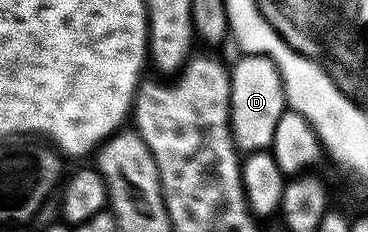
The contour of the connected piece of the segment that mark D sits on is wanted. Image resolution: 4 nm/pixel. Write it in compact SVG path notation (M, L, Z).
M247 54L230 70L230 130L242 152L266 152L274 145L276 124L286 106L282 77L265 54Z

